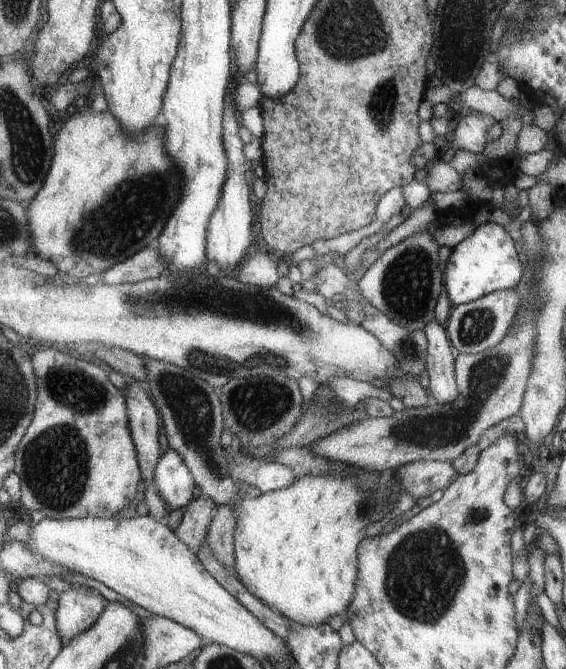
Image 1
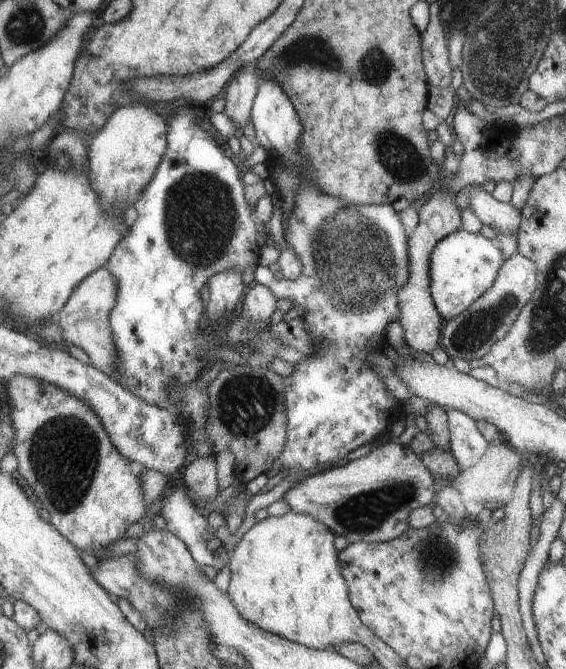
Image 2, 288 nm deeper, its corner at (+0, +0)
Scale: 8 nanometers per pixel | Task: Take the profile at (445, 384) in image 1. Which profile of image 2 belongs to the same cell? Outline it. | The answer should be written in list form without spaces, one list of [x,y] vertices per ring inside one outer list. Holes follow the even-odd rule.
[[[453,408],[447,412],[447,416],[451,426],[451,452],[459,460],[461,468],[467,470],[479,460],[483,460],[489,442],[481,434],[479,422],[473,420],[469,414],[463,414],[457,408]]]

